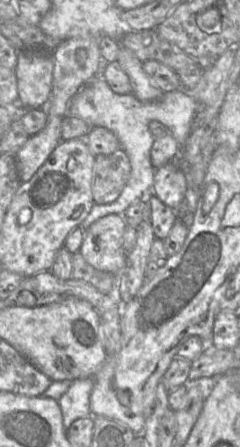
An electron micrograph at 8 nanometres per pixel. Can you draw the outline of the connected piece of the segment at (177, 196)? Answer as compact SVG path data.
M167 163L155 170L153 194L170 208L177 208L184 201L187 183L182 170Z

